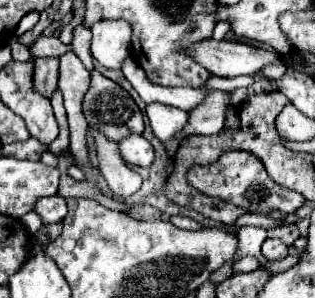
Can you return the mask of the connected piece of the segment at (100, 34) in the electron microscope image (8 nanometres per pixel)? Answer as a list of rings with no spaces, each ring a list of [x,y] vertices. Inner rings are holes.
[[[98,21],[92,25],[92,57],[106,69],[122,69],[124,59],[130,55],[130,25],[126,21]]]

